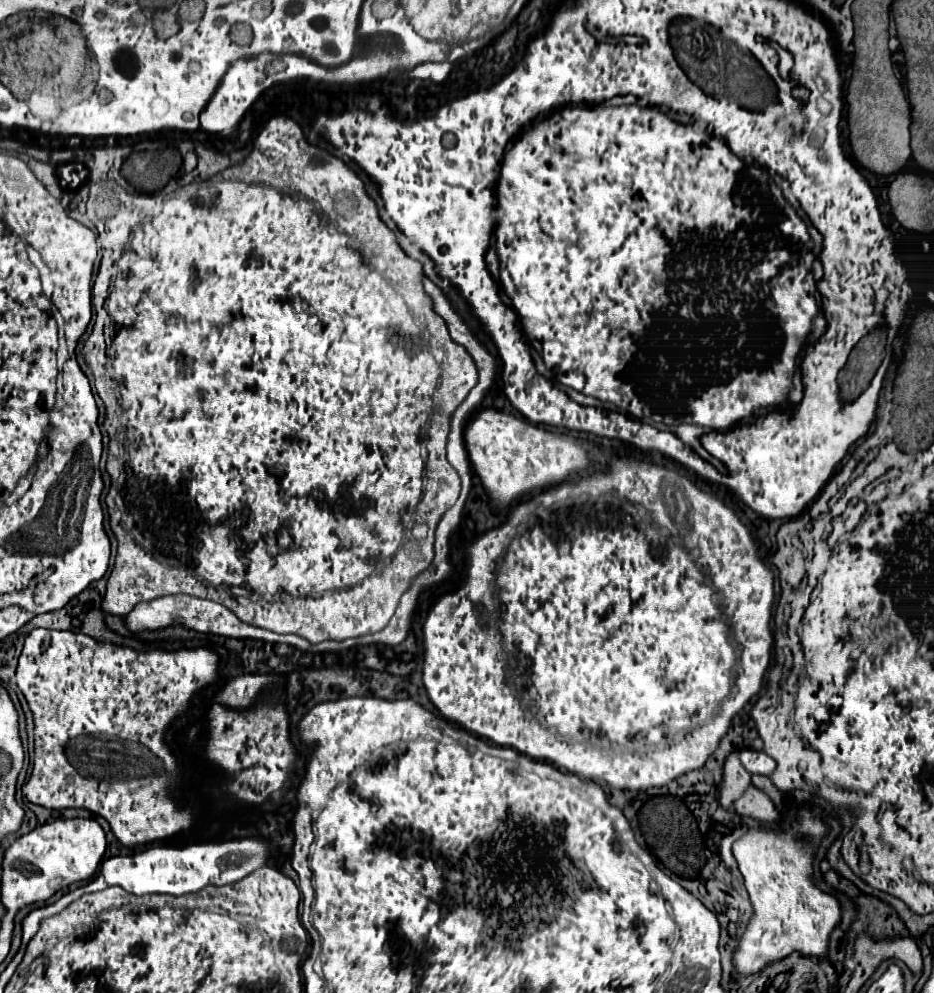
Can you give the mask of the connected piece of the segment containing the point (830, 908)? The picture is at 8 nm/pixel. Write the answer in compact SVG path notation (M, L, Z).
M801 807L793 825L779 829L751 827L733 843L733 857L739 865L753 907L745 933L739 937L733 951L735 975L755 975L791 953L815 959L823 959L827 955L829 935L841 921L841 905L837 897L823 893L813 883L813 859L827 831L827 823Z

